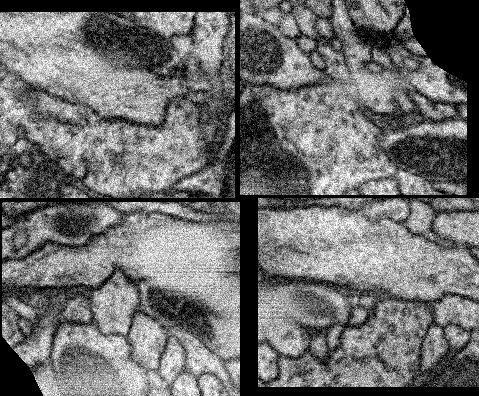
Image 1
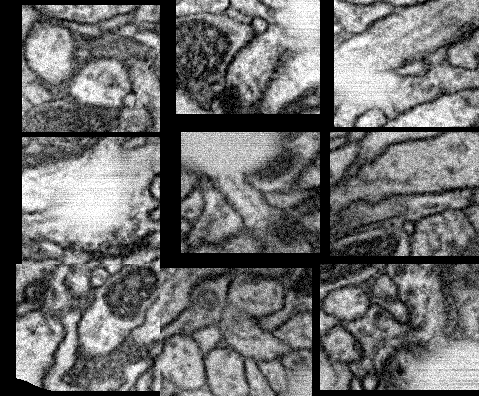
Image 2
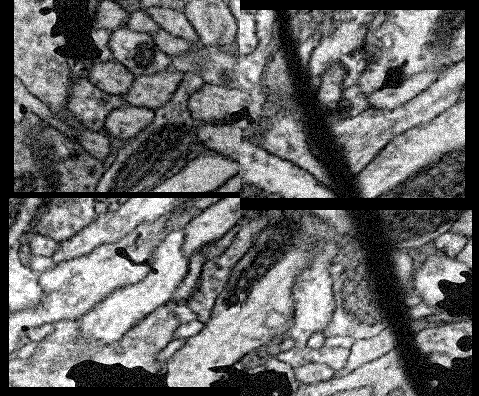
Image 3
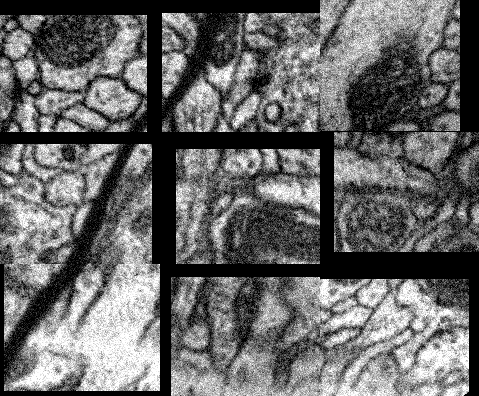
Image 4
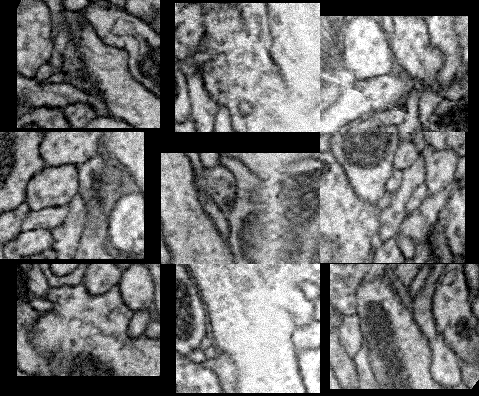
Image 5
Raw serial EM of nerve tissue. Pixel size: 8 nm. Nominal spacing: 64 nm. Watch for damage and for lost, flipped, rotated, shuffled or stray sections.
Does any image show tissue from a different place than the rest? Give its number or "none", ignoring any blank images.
none

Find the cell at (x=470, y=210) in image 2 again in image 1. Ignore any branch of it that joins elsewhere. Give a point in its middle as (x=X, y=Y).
(x=434, y=347)

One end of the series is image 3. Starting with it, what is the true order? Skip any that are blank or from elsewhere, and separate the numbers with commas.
3, 2, 4, 5, 1

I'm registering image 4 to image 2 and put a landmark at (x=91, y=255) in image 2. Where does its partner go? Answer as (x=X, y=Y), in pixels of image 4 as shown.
(x=284, y=35)

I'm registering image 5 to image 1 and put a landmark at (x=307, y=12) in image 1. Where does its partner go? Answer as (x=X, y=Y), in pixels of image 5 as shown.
(x=426, y=169)

